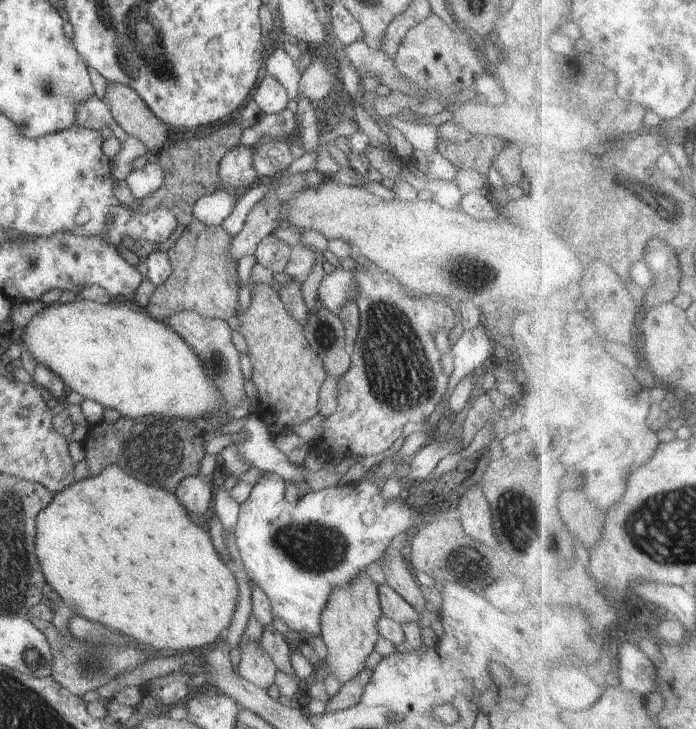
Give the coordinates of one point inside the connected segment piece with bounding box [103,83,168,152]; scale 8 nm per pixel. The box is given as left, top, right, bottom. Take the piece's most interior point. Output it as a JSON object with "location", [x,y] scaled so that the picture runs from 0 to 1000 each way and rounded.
{"location":[184,150]}

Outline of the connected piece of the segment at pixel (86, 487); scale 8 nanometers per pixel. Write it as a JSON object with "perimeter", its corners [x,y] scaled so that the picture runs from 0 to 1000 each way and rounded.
{"perimeter":[[[158,638],[147,643],[138,653],[126,653],[122,658],[106,663],[92,672],[79,676],[78,683],[55,705],[50,713],[50,759],[55,764],[59,783],[69,804],[83,815],[88,827],[98,831],[108,844],[128,852],[144,855],[161,866],[180,872],[195,886],[216,886],[224,892],[254,892],[266,894],[276,889],[290,889],[310,878],[312,872],[322,871],[333,853],[342,820],[342,801],[336,787],[313,761],[305,739],[296,727],[282,720],[270,711],[270,701],[256,689],[250,676],[210,664],[187,653],[170,638]]]}

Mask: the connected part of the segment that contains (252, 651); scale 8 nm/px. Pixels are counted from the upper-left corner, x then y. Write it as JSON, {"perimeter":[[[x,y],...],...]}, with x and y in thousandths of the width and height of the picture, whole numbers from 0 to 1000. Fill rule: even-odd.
{"perimeter":[[[372,878],[348,879],[343,883],[345,908],[339,920],[356,936],[381,948],[395,938],[395,925],[401,918],[386,897],[375,888]]]}

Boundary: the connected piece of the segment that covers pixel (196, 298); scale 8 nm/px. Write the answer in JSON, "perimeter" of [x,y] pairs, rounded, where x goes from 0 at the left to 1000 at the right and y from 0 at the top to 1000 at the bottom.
{"perimeter":[[[279,296],[264,313],[250,337],[240,344],[249,372],[231,391],[223,395],[211,421],[207,424],[218,436],[239,444],[240,438],[251,428],[276,427],[303,438],[328,439],[342,431],[345,390],[341,385],[341,359],[332,354],[329,337],[333,324],[328,322],[318,309],[299,309]]]}

